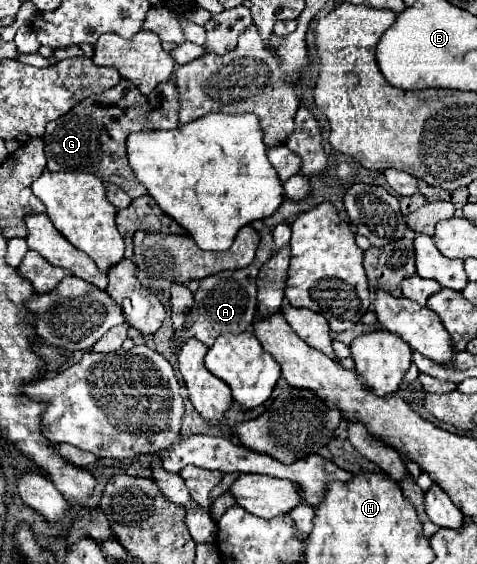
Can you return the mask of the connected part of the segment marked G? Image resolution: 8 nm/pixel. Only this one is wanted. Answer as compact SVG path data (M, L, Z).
M122 79L116 87L92 95L76 105L68 115L50 121L46 125L44 151L50 171L86 171L96 175L104 183L116 183L132 199L146 195L146 187L136 179L128 157L126 139L134 131L150 129L176 129L178 123L178 91L176 85L166 81L158 85L150 95L140 95L140 91Z

